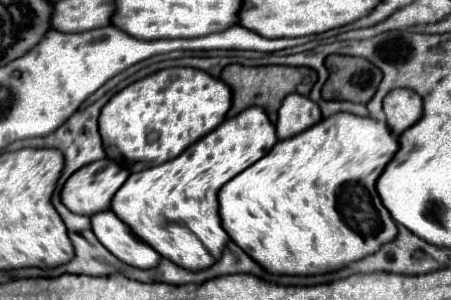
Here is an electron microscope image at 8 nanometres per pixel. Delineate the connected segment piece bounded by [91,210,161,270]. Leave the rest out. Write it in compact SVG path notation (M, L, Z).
M111 210L91 216L91 230L113 256L129 266L147 270L155 268L161 260L151 246L143 244L139 238L135 238L135 234L131 234L131 230Z

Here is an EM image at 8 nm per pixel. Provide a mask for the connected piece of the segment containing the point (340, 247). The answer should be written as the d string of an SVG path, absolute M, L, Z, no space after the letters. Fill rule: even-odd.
M335 114L289 140L279 140L267 156L229 180L219 192L223 228L263 270L289 276L327 274L345 268L397 236L397 224L383 206L375 182L397 152L397 138L375 118Z

